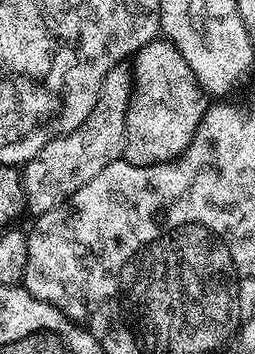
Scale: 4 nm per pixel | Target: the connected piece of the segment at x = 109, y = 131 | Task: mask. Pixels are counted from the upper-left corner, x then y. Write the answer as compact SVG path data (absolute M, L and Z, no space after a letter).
M118 65L107 73L99 89L99 97L81 124L66 135L53 137L20 168L21 190L25 192L25 205L30 216L36 217L68 201L99 169L118 158L125 137L125 114L129 97L133 94L133 77L130 68Z

